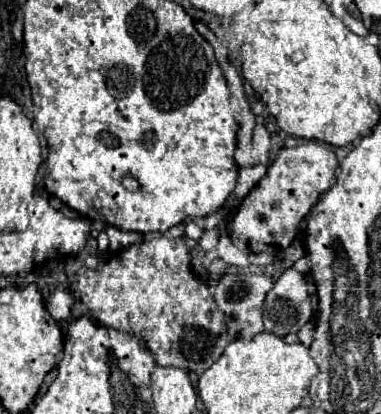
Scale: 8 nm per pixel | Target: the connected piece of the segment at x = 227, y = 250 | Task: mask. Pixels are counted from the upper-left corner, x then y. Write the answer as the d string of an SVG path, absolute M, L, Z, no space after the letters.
M221 236L219 240L219 246L217 246L217 252L219 252L219 258L229 264L229 266L237 266L237 268L243 268L243 266L249 266L249 260L245 254L241 254L239 250L235 250L235 246L231 244L229 236Z

